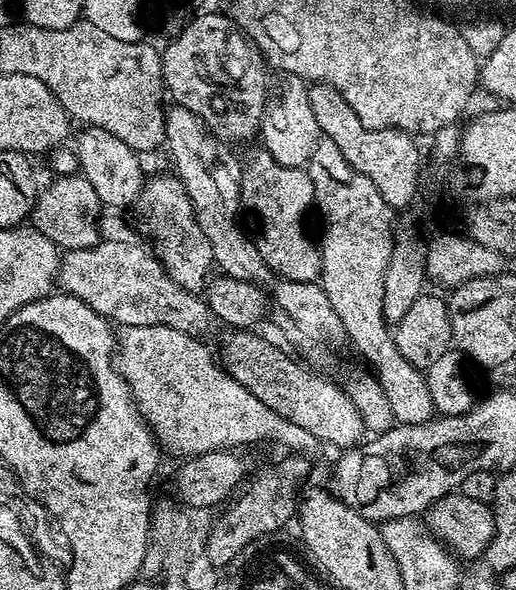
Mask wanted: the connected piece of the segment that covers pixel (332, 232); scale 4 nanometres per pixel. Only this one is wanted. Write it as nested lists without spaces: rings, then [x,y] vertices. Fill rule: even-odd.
[[[325,137],[319,138],[312,149],[308,174],[314,186],[313,206],[316,211],[318,207],[318,215],[322,218],[320,285],[328,301],[334,303],[346,320],[357,354],[362,354],[371,363],[372,374],[384,389],[384,397],[388,397],[395,420],[410,425],[429,423],[436,412],[432,393],[428,393],[426,372],[408,362],[404,353],[396,349],[391,328],[386,328],[388,318],[382,312],[385,274],[388,273],[396,230],[395,208],[380,197],[380,189],[376,189],[364,173],[356,173],[356,169],[344,161],[344,153]]]

